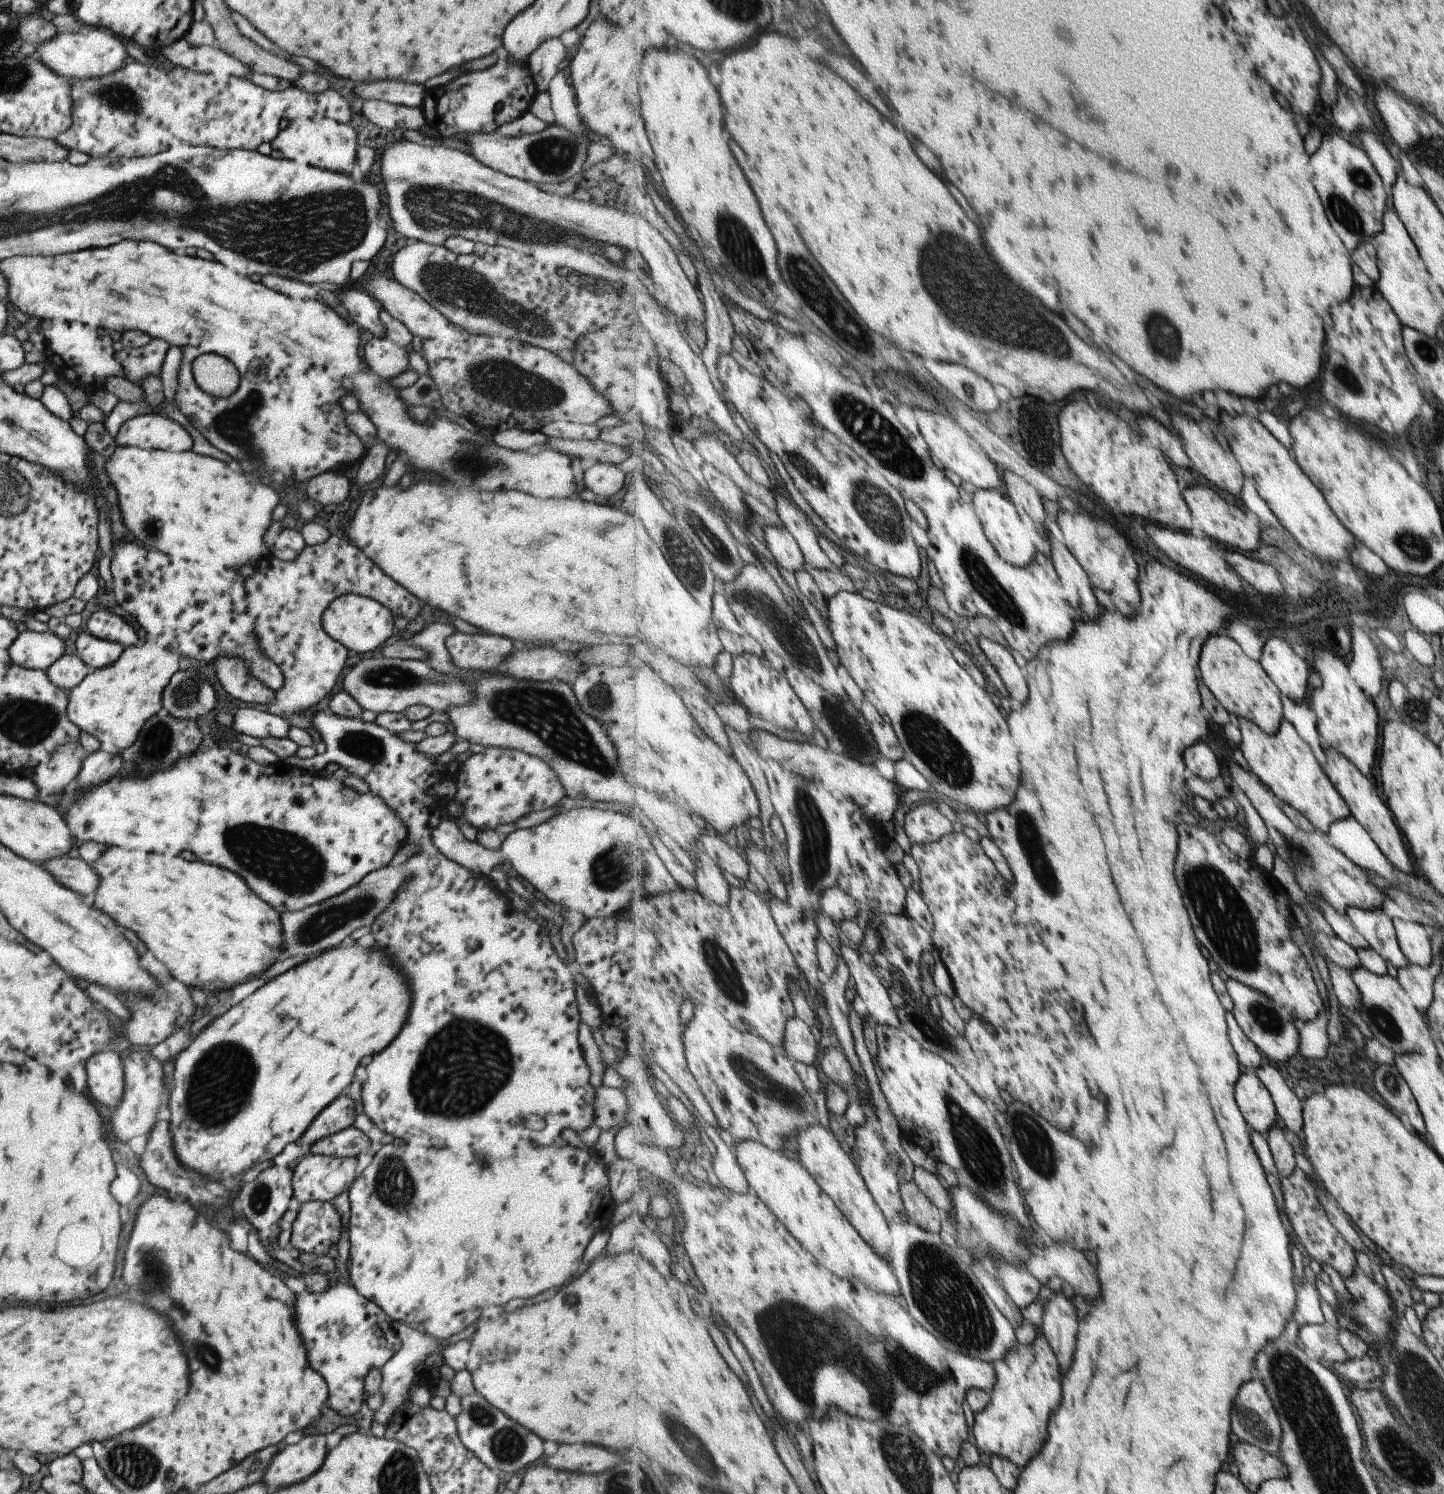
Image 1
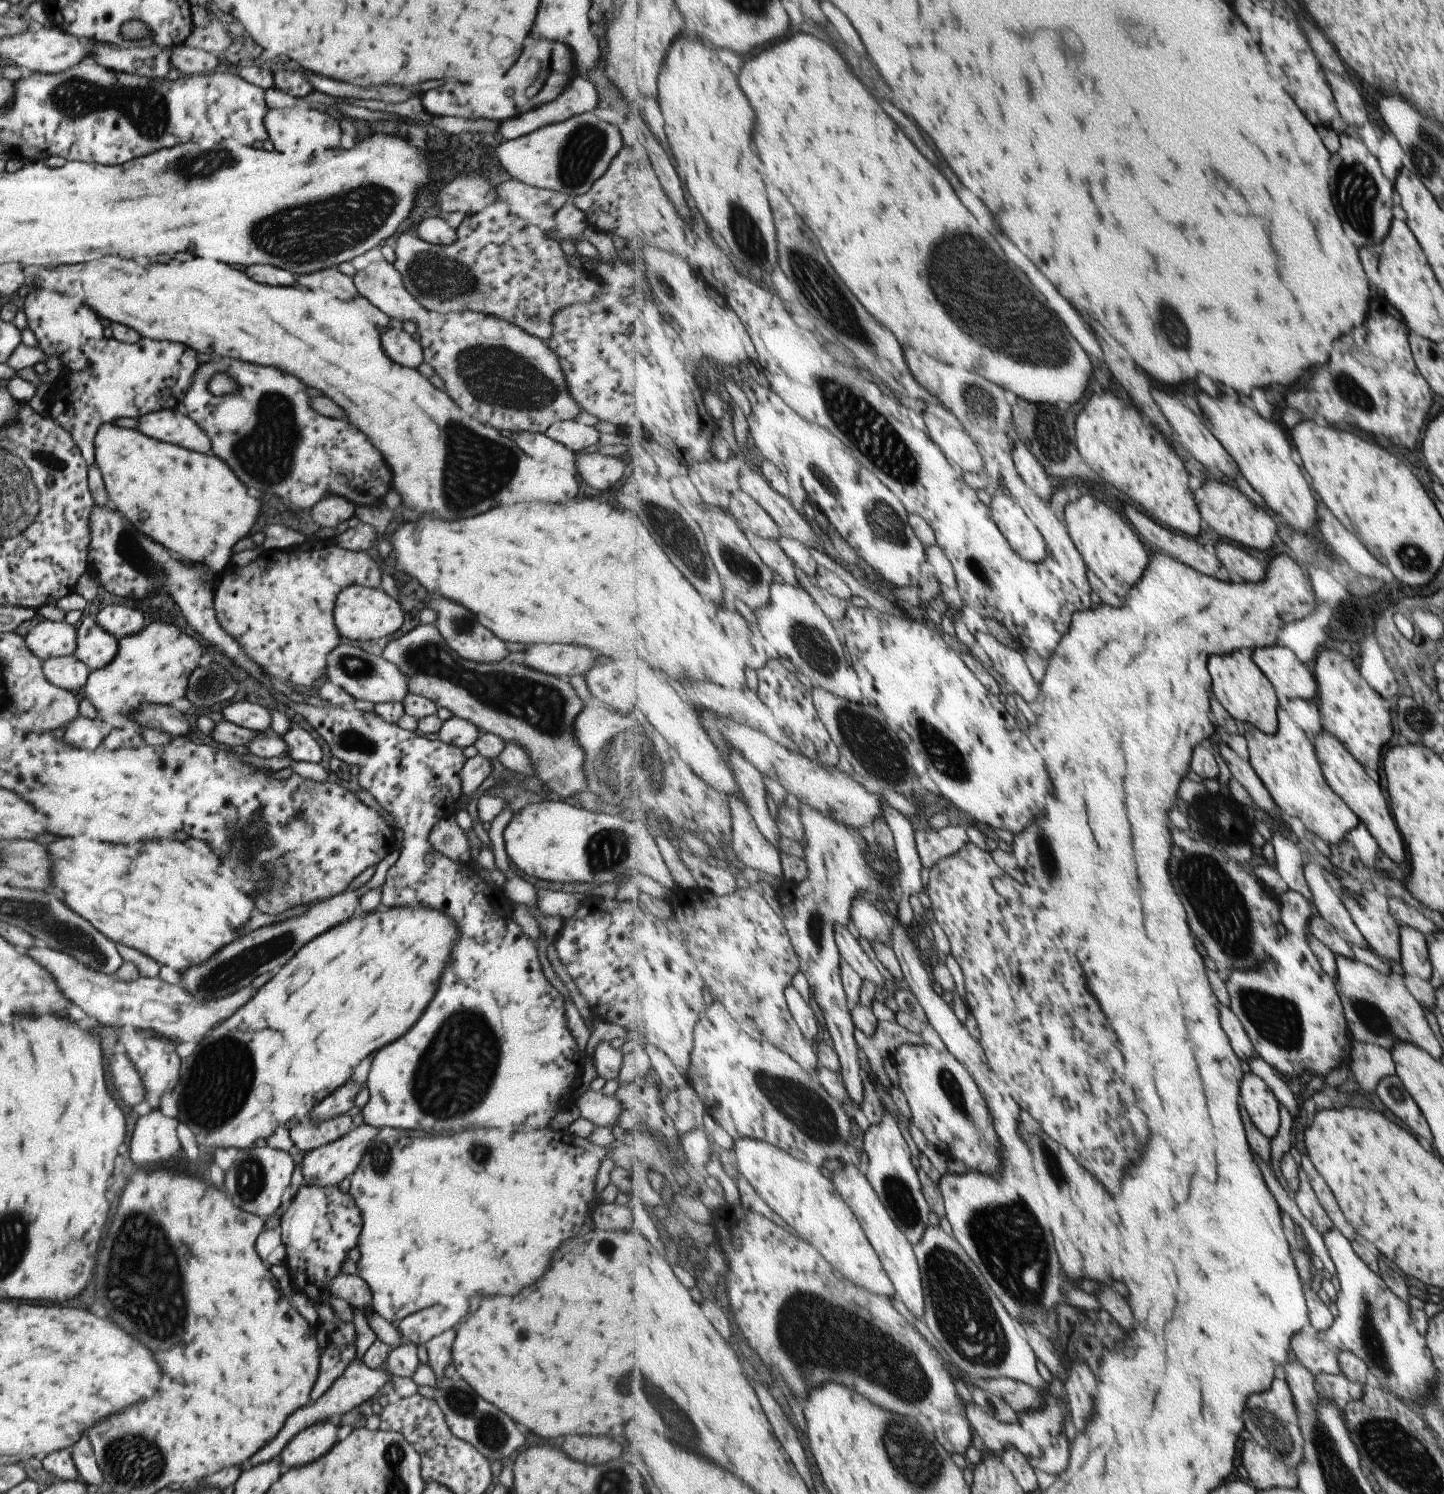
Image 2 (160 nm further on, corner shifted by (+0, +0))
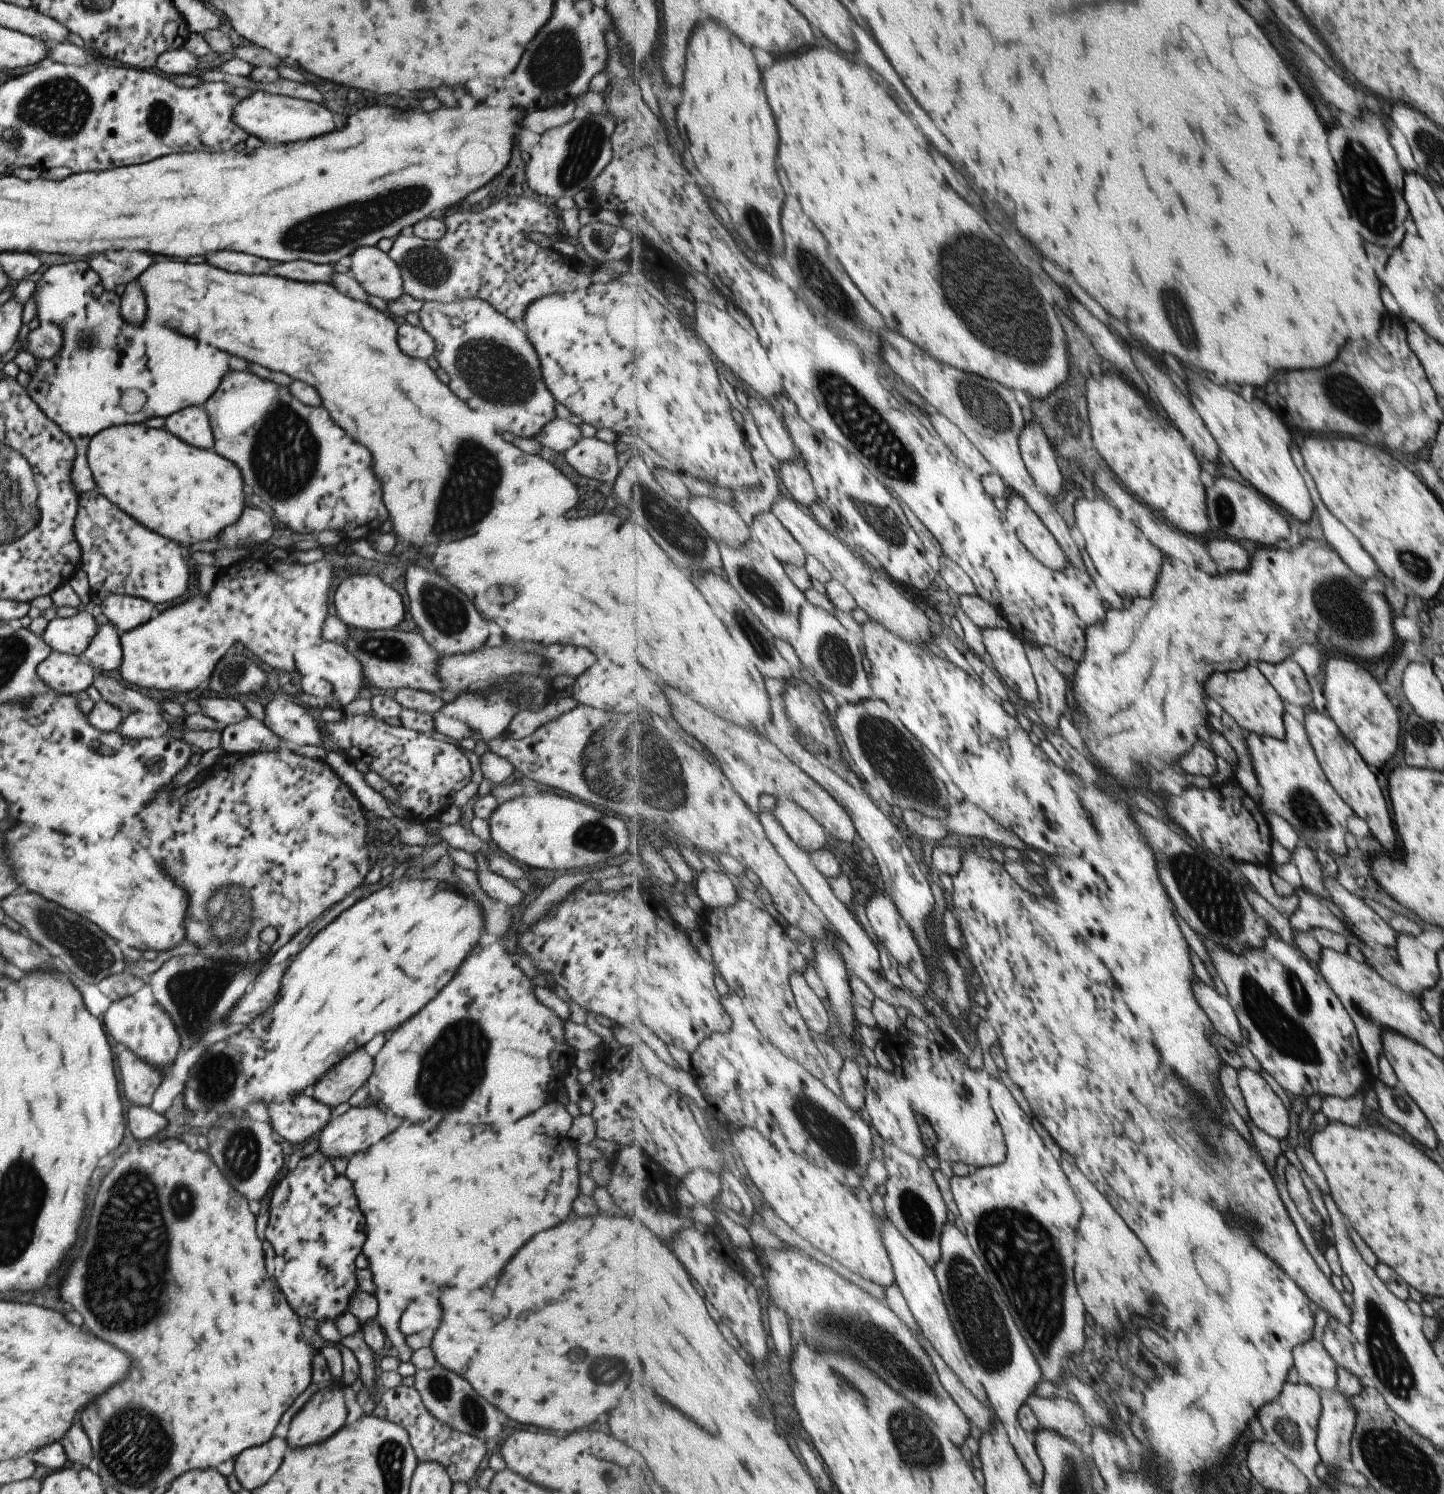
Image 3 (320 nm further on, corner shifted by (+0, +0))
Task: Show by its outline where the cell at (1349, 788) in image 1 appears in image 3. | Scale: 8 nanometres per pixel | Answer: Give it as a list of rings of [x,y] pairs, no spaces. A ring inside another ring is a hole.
[[[1306,709],[1304,722],[1310,745],[1313,747],[1314,753],[1319,754],[1319,762],[1323,762],[1323,770],[1327,770],[1327,778],[1331,778],[1330,785],[1335,786],[1335,790],[1339,790],[1339,794],[1343,794],[1343,798],[1347,798],[1347,802],[1351,802],[1351,806],[1355,806],[1355,814],[1365,821],[1370,834],[1379,840],[1379,844],[1385,850],[1389,850],[1395,840],[1395,832],[1393,832],[1393,826],[1389,820],[1389,810],[1387,810],[1385,798],[1379,790],[1379,784],[1375,782],[1369,768],[1365,766],[1362,755],[1359,754],[1354,744],[1341,734],[1337,725],[1327,714]]]

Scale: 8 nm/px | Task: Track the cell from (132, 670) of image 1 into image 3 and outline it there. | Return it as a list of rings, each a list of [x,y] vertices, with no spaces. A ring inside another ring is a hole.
[[[325,554],[322,559],[307,564],[286,564],[283,561],[268,561],[261,555],[254,555],[219,568],[213,586],[203,598],[195,592],[191,598],[183,598],[181,604],[171,606],[169,610],[165,608],[155,618],[123,633],[118,637],[122,648],[122,661],[117,668],[120,677],[127,682],[127,686],[139,685],[139,688],[147,690],[199,691],[215,668],[215,662],[219,662],[219,654],[223,654],[227,646],[235,646],[235,642],[243,644],[259,661],[277,670],[293,670],[293,652],[297,646],[321,642],[319,631],[327,616],[327,589],[335,560]]]

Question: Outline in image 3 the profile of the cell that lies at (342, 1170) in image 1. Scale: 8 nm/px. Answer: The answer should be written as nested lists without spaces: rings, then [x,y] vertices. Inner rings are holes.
[[[369,1101],[358,1107],[349,1109],[338,1117],[332,1117],[319,1134],[317,1151],[321,1151],[329,1160],[333,1155],[349,1158],[359,1150],[365,1150],[367,1144],[379,1140],[387,1132],[395,1130],[401,1124],[401,1118],[389,1116],[381,1106],[369,1106]]]

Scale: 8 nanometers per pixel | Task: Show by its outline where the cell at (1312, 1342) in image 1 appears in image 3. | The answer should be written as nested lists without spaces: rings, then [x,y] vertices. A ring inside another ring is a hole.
[[[1311,1339],[1294,1350],[1294,1368],[1299,1382],[1317,1390],[1335,1390],[1336,1368],[1320,1341]]]

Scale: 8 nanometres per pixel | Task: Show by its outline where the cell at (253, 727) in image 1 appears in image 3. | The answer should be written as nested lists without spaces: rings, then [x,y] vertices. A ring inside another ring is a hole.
[[[201,693],[192,697],[201,714],[213,719],[221,727],[233,724],[243,717],[249,717],[242,704],[233,697],[208,697]]]

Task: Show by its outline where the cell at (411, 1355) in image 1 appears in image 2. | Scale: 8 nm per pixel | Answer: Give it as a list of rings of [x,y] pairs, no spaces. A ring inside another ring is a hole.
[[[353,1358],[353,1360],[345,1366],[345,1370],[341,1372],[341,1376],[327,1388],[327,1392],[323,1392],[313,1404],[295,1410],[295,1412],[285,1420],[285,1424],[283,1424],[283,1428],[279,1430],[279,1434],[277,1434],[267,1446],[263,1446],[263,1450],[259,1450],[255,1456],[251,1456],[251,1462],[249,1462],[249,1464],[255,1466],[255,1464],[261,1464],[261,1462],[269,1462],[269,1460],[275,1458],[275,1456],[283,1450],[283,1446],[285,1446],[299,1430],[303,1430],[305,1426],[311,1426],[311,1424],[315,1424],[315,1422],[319,1422],[319,1420],[329,1421],[329,1418],[331,1418],[331,1420],[338,1420],[343,1414],[352,1409],[356,1409],[357,1406],[371,1397],[373,1398],[376,1392],[383,1392],[383,1386],[386,1383],[391,1383],[391,1378],[393,1378],[393,1374],[389,1374],[389,1370],[387,1370],[387,1372],[388,1375],[386,1376],[382,1370],[369,1370],[361,1360]]]

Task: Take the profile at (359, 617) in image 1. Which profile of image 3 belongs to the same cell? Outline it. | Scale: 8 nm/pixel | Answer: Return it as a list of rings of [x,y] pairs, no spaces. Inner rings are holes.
[[[369,573],[353,574],[343,579],[334,592],[334,607],[337,617],[345,625],[371,632],[393,629],[403,618],[401,596],[384,584],[380,576]]]

